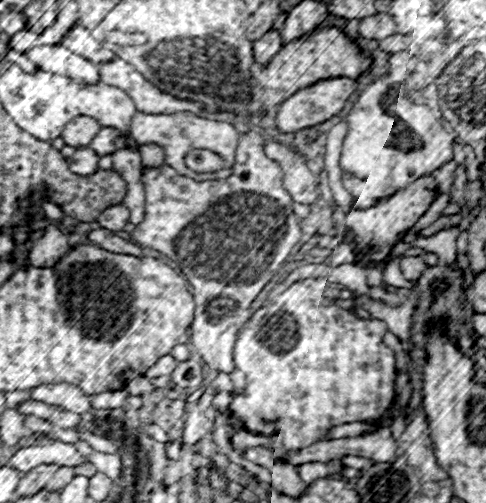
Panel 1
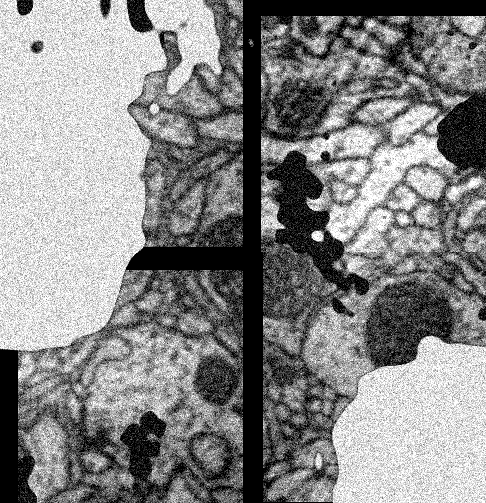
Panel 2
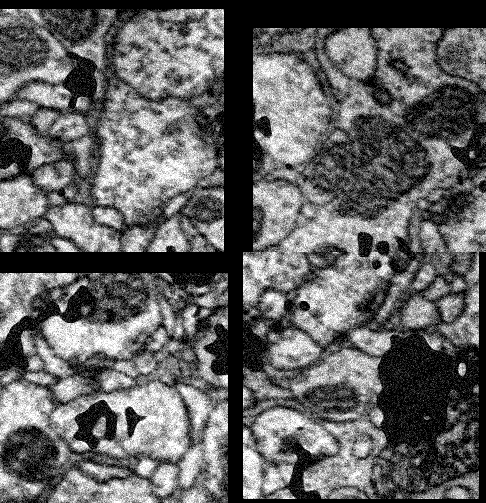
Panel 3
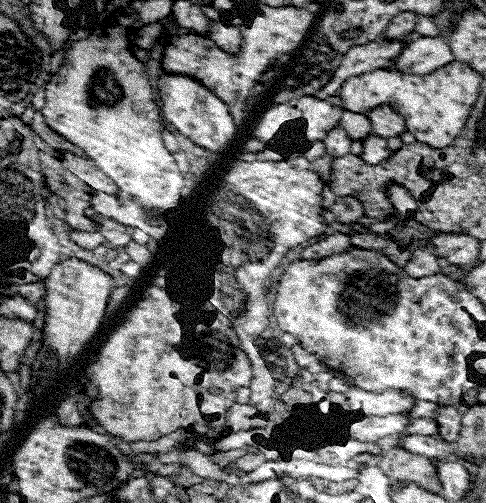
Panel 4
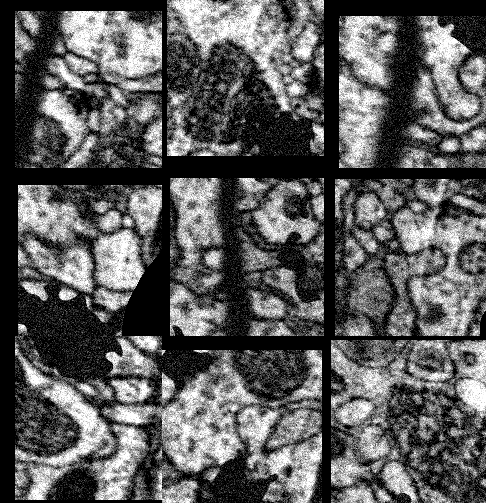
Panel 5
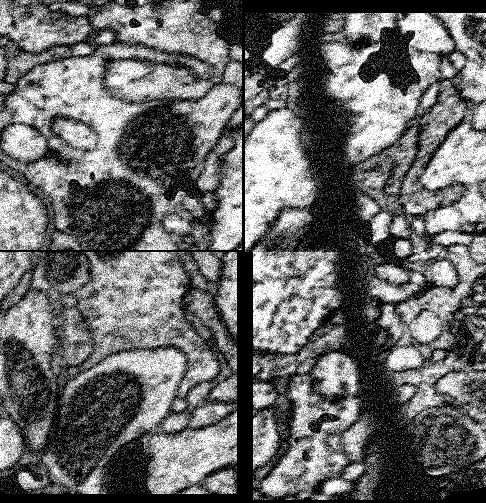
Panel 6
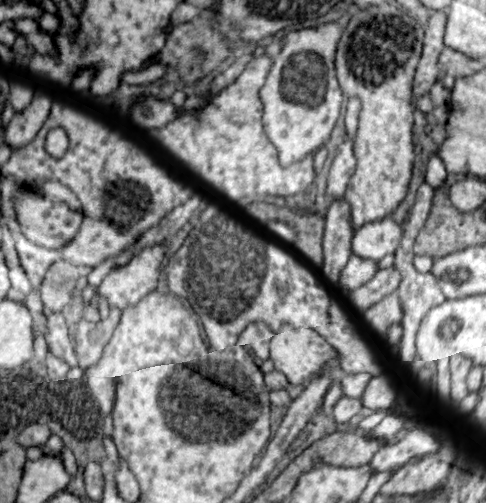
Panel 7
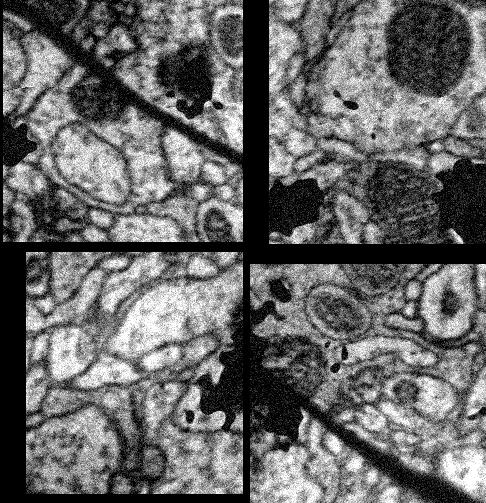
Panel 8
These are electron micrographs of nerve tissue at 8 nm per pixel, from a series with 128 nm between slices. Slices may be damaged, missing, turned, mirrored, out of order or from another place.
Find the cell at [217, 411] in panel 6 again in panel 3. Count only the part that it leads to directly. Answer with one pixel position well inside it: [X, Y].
[68, 126]

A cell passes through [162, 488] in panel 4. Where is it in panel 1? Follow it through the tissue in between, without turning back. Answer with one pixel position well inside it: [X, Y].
[283, 476]

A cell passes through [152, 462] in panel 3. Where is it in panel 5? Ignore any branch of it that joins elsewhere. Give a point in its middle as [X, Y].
[450, 148]

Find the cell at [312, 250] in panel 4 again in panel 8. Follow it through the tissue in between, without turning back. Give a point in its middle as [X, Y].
[389, 496]

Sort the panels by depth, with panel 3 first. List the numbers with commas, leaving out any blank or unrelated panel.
3, 5, 6, 8, 7, 2, 1, 4

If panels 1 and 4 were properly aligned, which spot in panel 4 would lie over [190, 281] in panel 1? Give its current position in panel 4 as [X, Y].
[269, 272]

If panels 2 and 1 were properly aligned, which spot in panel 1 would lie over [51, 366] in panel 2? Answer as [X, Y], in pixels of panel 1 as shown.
[444, 350]

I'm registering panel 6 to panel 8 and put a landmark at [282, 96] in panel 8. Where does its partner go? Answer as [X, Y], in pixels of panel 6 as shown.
[469, 46]

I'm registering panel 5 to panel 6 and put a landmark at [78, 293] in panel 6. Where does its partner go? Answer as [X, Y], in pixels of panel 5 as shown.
[190, 26]

